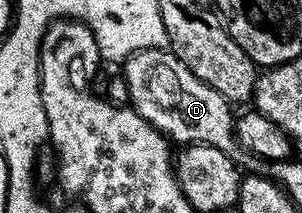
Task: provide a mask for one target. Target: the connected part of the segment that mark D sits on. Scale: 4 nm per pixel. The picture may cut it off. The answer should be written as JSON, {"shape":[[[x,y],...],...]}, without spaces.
{"shape":[[[162,46],[138,51],[122,64],[121,78],[127,82],[127,97],[130,106],[149,125],[157,128],[162,135],[175,145],[204,143],[221,149],[221,153],[235,157],[241,148],[235,139],[236,116],[231,115],[232,104],[217,89],[205,85],[174,55]]]}

